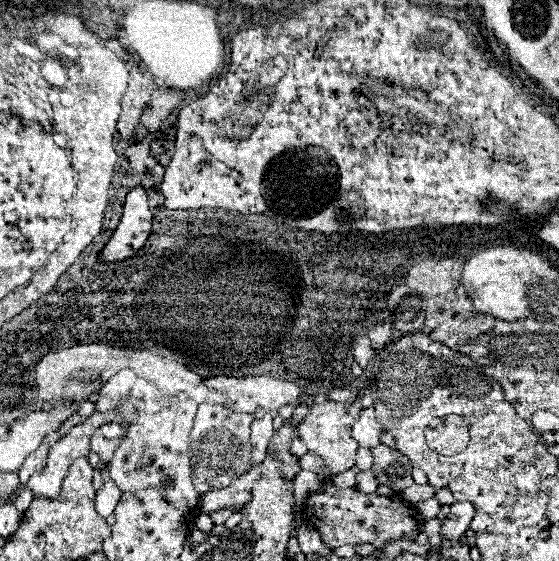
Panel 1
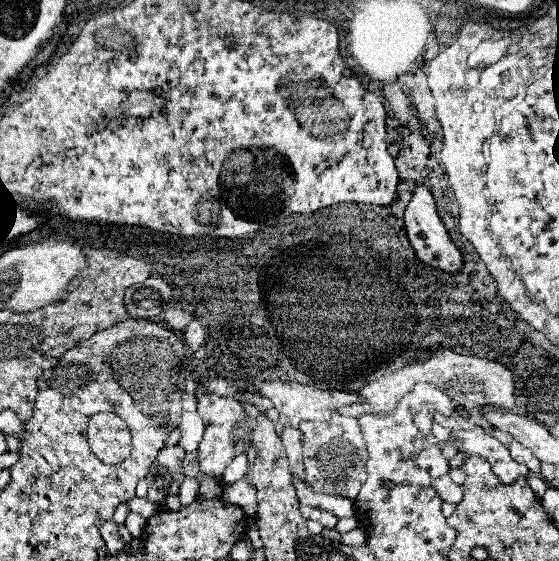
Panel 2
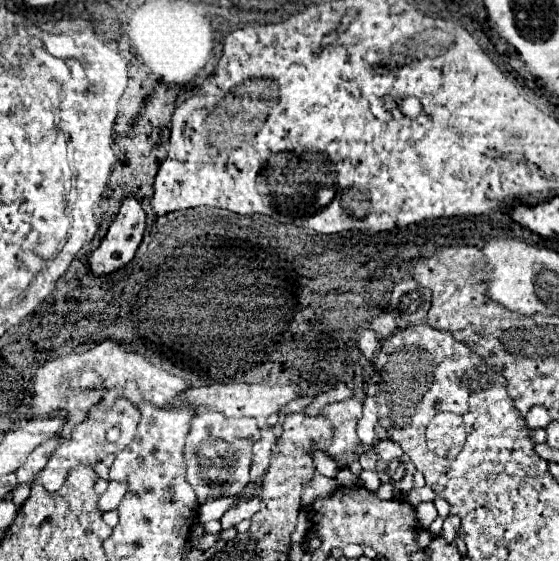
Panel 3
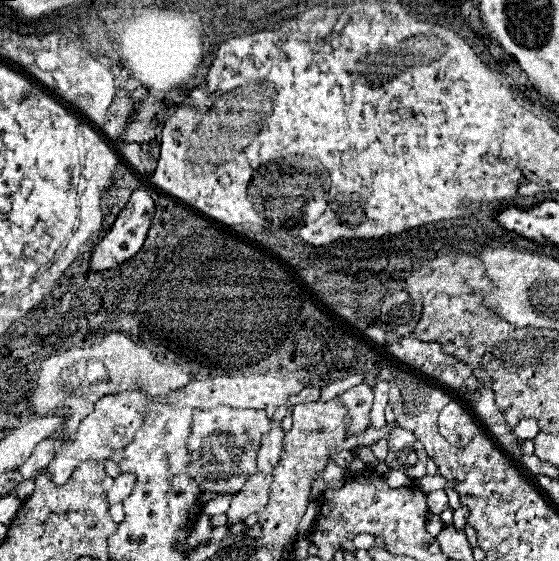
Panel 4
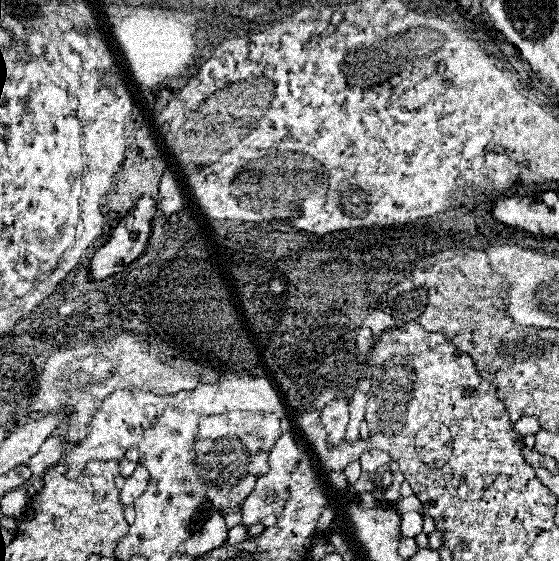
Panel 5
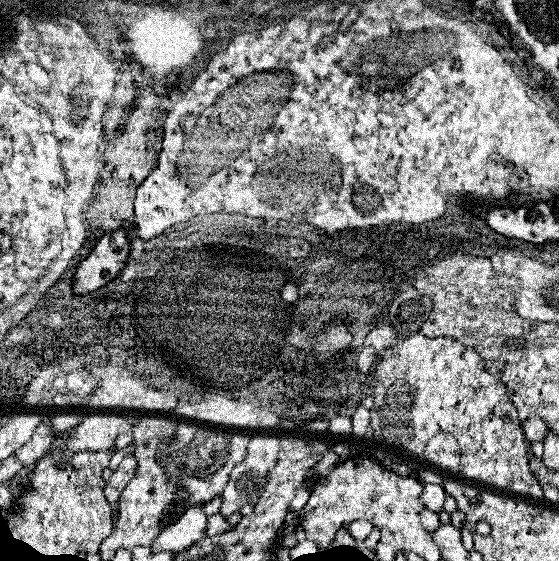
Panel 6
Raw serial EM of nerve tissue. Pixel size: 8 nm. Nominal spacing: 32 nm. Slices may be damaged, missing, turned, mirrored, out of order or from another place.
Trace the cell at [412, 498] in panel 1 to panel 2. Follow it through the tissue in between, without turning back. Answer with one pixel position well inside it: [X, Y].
[143, 507]

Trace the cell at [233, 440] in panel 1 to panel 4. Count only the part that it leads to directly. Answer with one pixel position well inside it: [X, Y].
[223, 447]

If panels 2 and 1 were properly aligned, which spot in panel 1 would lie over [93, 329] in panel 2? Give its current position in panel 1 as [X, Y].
[447, 340]

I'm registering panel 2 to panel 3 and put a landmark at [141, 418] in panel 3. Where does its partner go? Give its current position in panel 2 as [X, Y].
[410, 420]

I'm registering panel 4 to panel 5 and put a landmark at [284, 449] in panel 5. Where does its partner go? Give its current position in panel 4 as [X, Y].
[270, 449]

